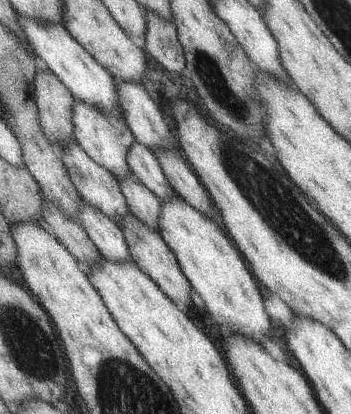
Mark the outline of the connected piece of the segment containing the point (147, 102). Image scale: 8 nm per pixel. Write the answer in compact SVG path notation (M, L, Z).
M115 81L118 103L137 142L151 151L172 149L174 133L167 126L159 106L139 82Z

